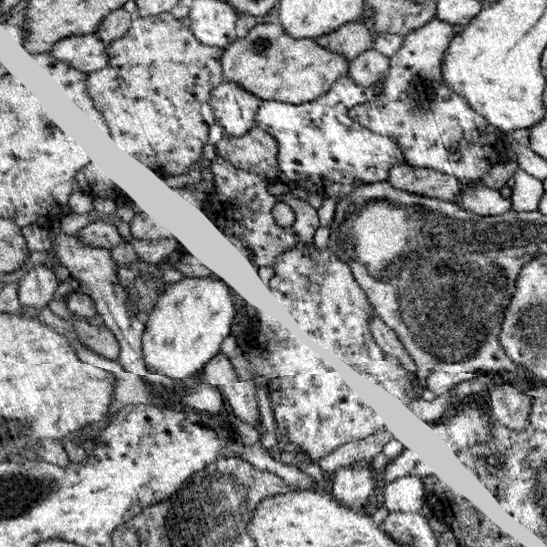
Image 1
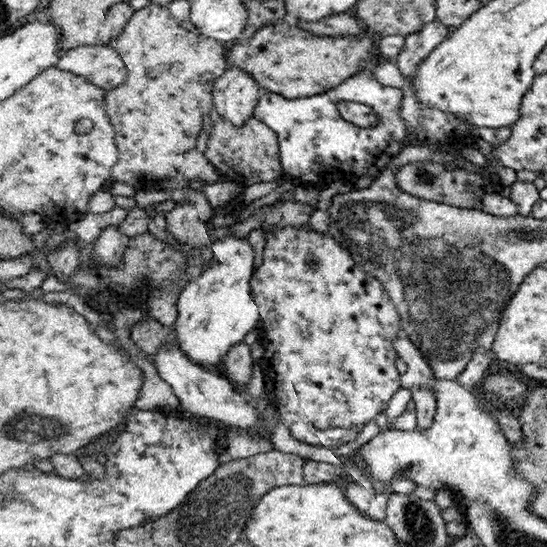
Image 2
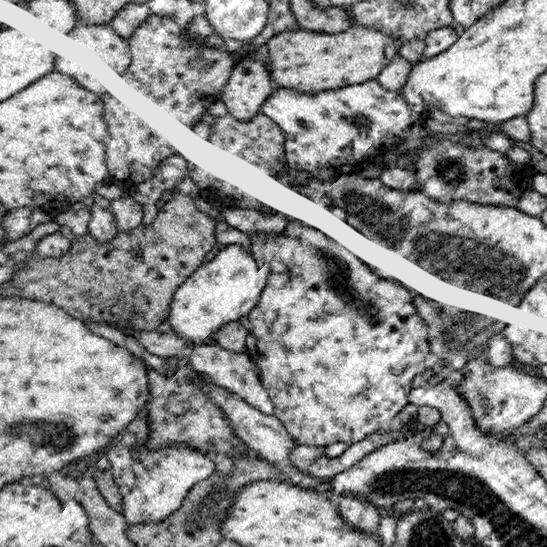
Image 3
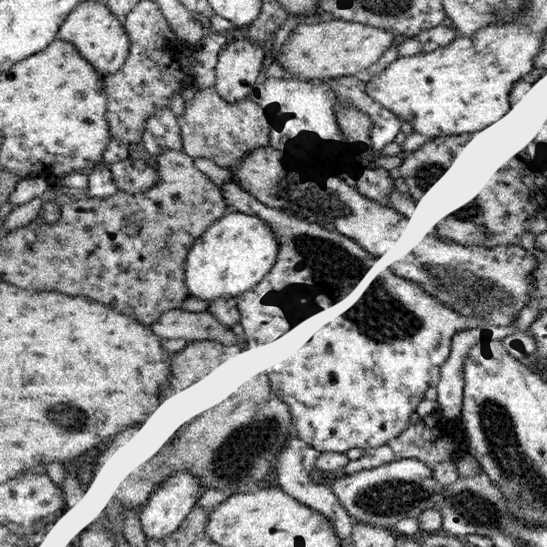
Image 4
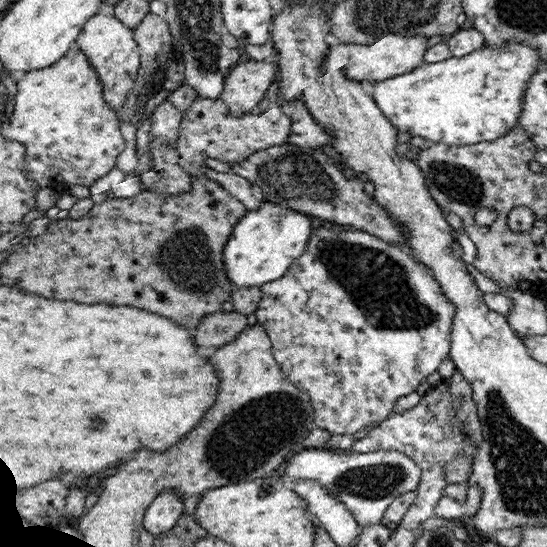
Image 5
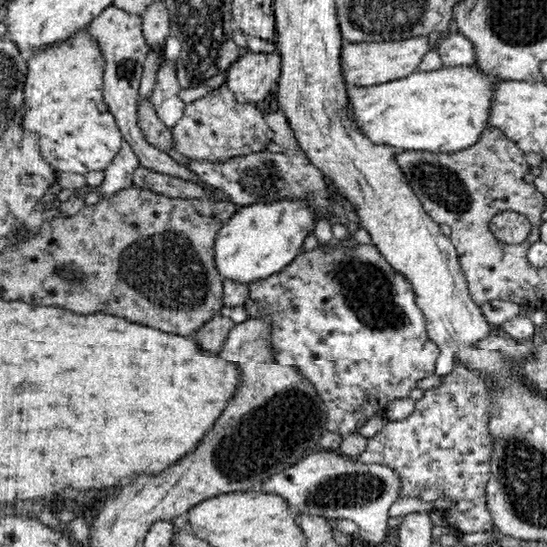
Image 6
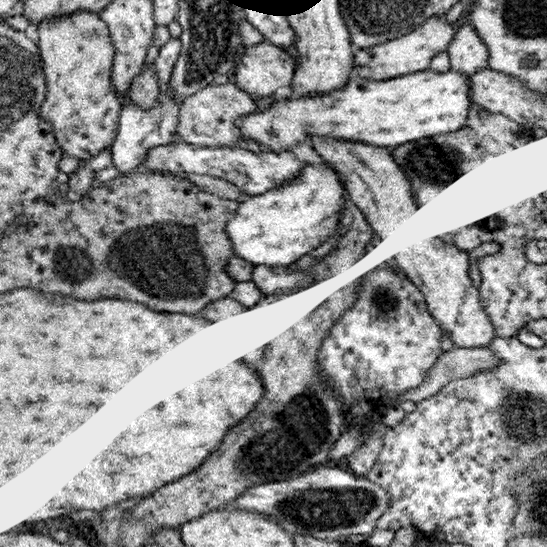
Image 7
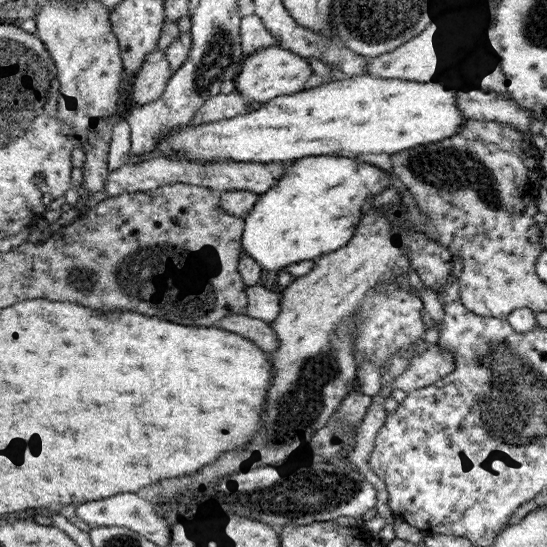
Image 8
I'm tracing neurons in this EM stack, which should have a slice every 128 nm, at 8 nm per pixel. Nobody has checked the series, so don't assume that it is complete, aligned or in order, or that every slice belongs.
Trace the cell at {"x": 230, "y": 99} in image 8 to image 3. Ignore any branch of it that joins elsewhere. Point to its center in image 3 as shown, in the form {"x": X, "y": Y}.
{"x": 255, "y": 152}

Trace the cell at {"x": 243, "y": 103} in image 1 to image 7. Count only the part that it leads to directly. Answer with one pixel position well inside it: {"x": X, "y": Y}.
{"x": 266, "y": 67}

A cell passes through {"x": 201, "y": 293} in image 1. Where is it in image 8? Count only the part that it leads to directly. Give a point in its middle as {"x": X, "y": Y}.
{"x": 313, "y": 211}

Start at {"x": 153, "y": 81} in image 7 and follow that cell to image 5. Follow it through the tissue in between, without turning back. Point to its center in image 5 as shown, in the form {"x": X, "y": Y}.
{"x": 166, "y": 254}

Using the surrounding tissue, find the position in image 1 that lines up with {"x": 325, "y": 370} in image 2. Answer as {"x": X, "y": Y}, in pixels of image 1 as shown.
{"x": 333, "y": 386}

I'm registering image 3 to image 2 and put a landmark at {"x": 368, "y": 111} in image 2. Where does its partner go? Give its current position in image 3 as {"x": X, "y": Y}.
{"x": 375, "y": 114}

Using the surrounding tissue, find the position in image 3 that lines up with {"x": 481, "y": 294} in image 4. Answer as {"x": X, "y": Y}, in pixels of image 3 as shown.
{"x": 479, "y": 269}

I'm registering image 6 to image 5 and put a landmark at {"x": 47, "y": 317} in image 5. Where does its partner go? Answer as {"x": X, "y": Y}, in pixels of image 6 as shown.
{"x": 29, "y": 323}

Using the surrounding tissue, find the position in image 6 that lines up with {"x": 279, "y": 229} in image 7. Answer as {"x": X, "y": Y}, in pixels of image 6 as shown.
{"x": 273, "y": 233}

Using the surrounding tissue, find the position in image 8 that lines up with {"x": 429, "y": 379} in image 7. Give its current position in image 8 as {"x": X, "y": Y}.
{"x": 422, "y": 368}

